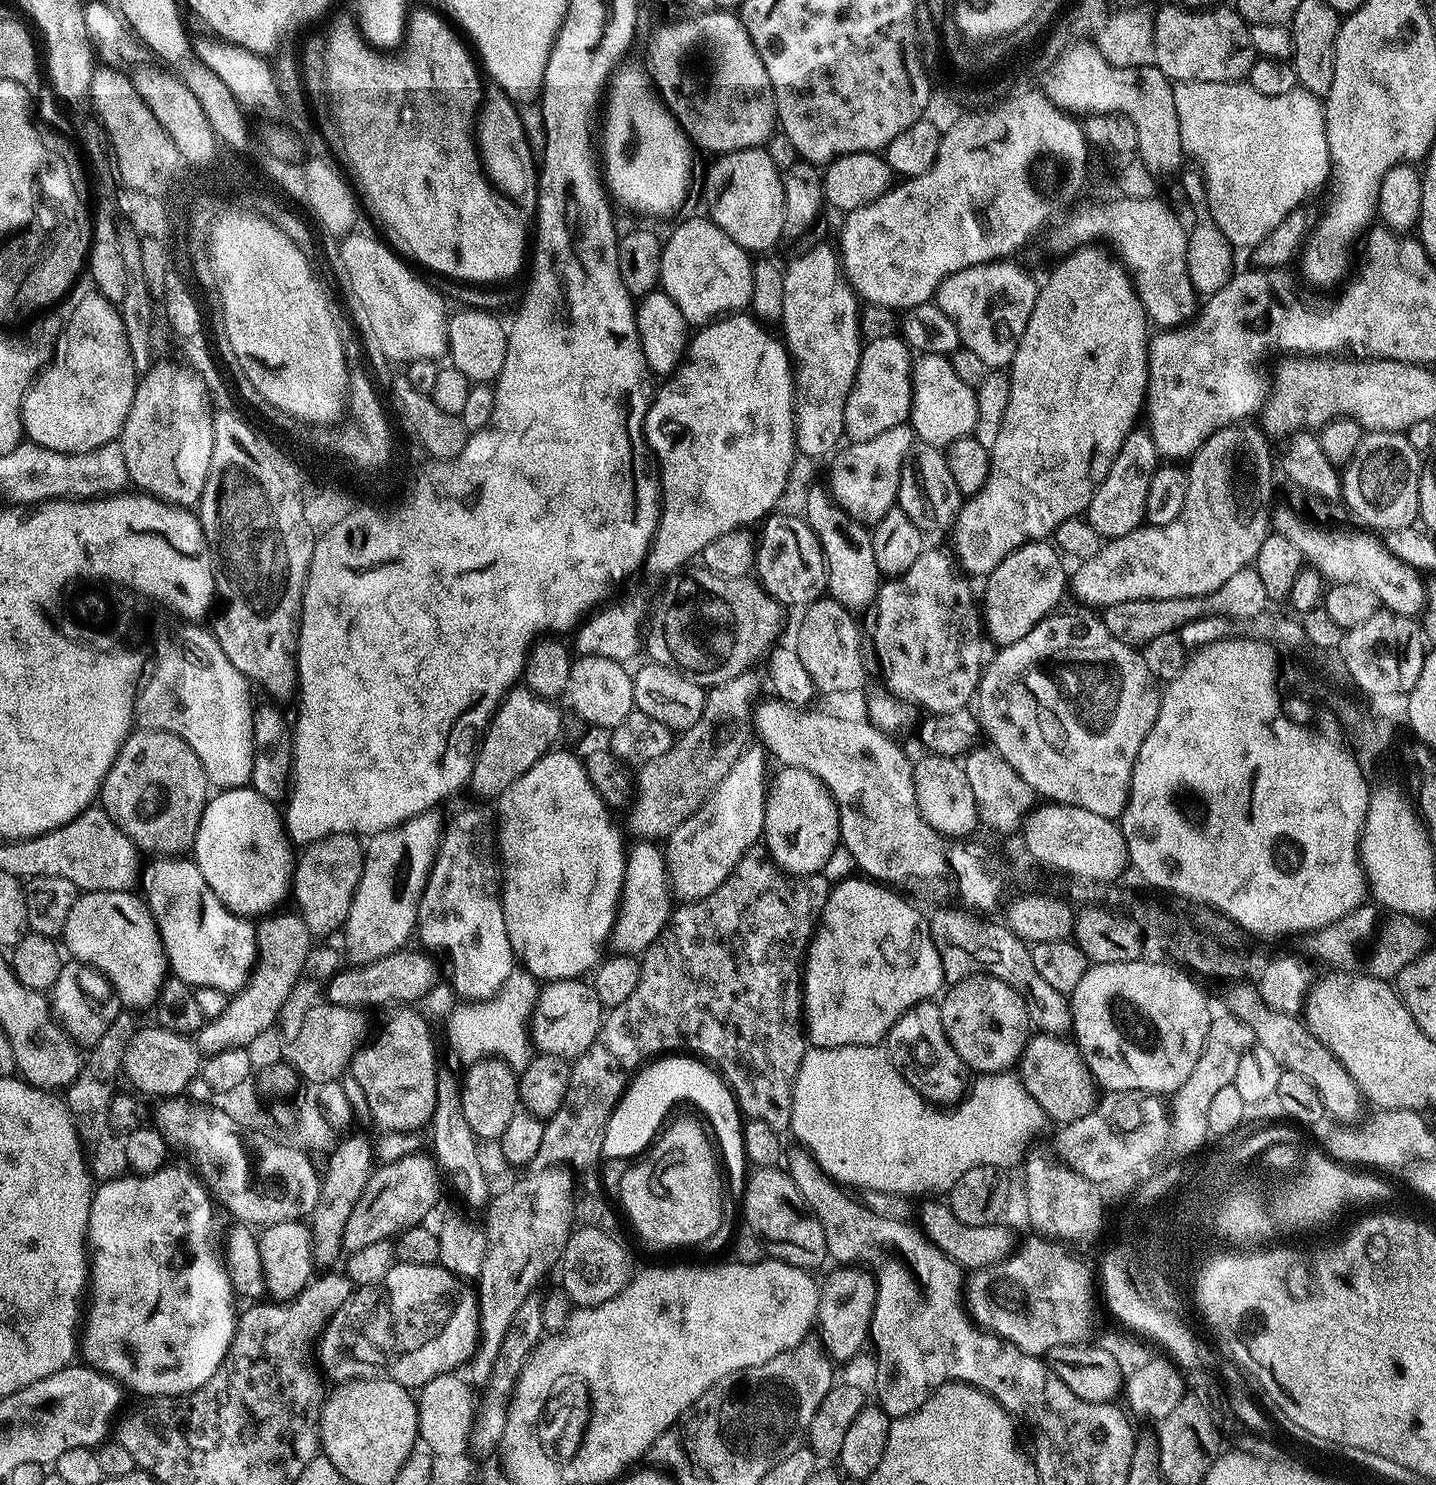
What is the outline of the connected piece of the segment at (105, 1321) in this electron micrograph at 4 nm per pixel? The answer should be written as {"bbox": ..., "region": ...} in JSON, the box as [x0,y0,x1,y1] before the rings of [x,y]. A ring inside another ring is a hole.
{"bbox":[82,1168,238,1398],"region":[[[161,1168],[157,1172],[146,1172],[143,1174],[125,1174],[114,1180],[103,1181],[93,1191],[92,1205],[90,1206],[90,1218],[88,1219],[88,1244],[90,1245],[90,1300],[92,1296],[92,1305],[87,1305],[86,1321],[82,1328],[82,1356],[84,1356],[89,1365],[95,1368],[97,1372],[111,1376],[113,1380],[133,1388],[136,1392],[141,1392],[144,1398],[154,1396],[186,1396],[188,1393],[198,1390],[203,1383],[213,1377],[218,1366],[222,1365],[223,1359],[226,1358],[227,1351],[231,1348],[232,1339],[235,1337],[238,1313],[232,1309],[232,1296],[228,1296],[228,1276],[224,1276],[224,1268],[220,1268],[220,1260],[216,1260],[216,1248],[212,1248],[212,1212],[208,1212],[208,1200],[204,1200],[204,1192],[200,1192],[200,1184],[192,1180],[192,1176],[184,1176],[184,1172],[163,1172]]]}

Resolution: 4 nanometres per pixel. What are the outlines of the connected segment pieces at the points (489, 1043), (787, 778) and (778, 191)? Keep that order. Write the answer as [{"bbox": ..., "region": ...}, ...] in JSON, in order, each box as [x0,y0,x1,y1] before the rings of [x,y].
[{"bbox":[448,970,538,1070],"region":[[[514,970],[495,997],[487,1003],[473,1003],[460,1006],[448,1016],[448,1044],[452,1052],[465,1065],[478,1060],[495,1058],[509,1064],[513,1070],[528,1067],[534,1055],[534,1044],[530,1039],[530,1021],[536,1009],[538,981],[536,977],[523,970]]]},{"bbox":[763,768,840,878],"region":[[[805,768],[779,769],[781,772],[771,777],[768,790],[767,816],[764,819],[763,843],[766,845],[768,855],[776,861],[779,868],[796,878],[803,878],[813,874],[820,874],[826,866],[826,860],[834,853],[840,838],[840,812],[836,808],[836,800],[828,788],[817,776],[810,774]]]},{"bbox":[704,148,786,254],"region":[[[743,148],[737,152],[717,155],[708,168],[704,184],[708,187],[710,219],[738,246],[750,254],[764,254],[786,232],[784,219],[784,182],[781,169],[774,166],[770,154],[763,148]]]}]

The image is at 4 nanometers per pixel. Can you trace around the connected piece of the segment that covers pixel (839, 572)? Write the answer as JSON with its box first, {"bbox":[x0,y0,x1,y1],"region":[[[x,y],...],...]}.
{"bbox":[802,482,882,606],"region":[[[818,482],[813,483],[806,494],[806,506],[802,516],[818,538],[824,555],[824,565],[828,571],[827,595],[845,606],[864,604],[867,600],[869,603],[882,583],[878,562],[874,562],[871,531],[841,507],[833,499],[832,492]]]}

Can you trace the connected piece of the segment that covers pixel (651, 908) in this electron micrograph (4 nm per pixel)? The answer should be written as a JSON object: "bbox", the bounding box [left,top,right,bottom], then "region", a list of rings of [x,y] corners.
{"bbox":[610,842,674,954],"region":[[[636,842],[626,852],[626,875],[616,925],[610,944],[620,954],[642,954],[660,937],[674,911],[673,893],[670,891],[668,862],[661,845],[656,842]]]}

